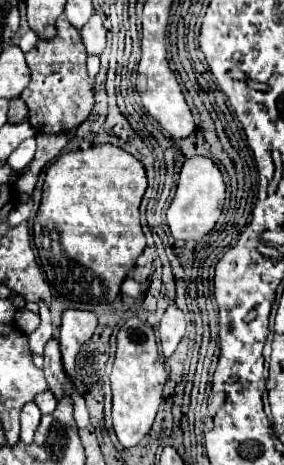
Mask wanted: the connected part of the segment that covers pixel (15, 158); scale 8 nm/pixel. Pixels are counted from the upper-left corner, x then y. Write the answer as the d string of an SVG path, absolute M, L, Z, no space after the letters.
M27 138L19 144L17 150L13 150L13 154L9 156L9 166L13 170L23 170L25 166L29 166L31 158L35 154L35 138Z

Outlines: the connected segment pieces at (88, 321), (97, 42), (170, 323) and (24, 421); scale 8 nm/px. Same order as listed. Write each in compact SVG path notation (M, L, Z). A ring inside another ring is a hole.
M65 310L63 324L61 324L61 356L63 356L63 370L73 380L75 378L75 358L81 346L93 336L97 328L97 316L87 310Z
M93 14L93 18L87 22L87 26L81 30L81 40L85 44L87 54L95 54L99 56L105 48L105 28L101 22L99 14Z
M171 304L165 310L161 324L159 324L159 338L161 338L163 354L171 356L183 336L185 336L185 316L175 304Z
M29 402L23 406L21 410L21 442L31 444L33 442L33 434L39 426L41 420L41 410L37 408L35 402Z

